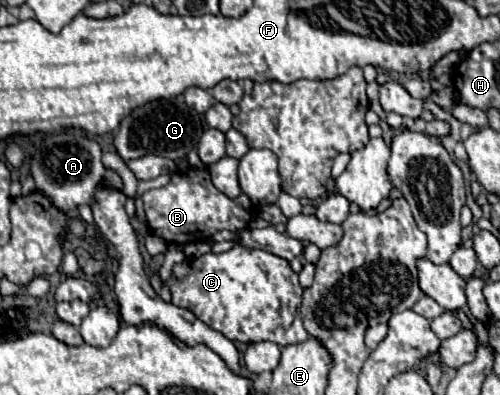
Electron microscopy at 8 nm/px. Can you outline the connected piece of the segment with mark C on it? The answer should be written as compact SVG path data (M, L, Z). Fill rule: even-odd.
M234 246L222 254L208 252L194 260L184 260L172 268L164 286L170 288L174 306L190 310L198 320L232 342L270 340L278 346L288 346L308 338L300 318L302 286L298 274L284 258L266 250Z

